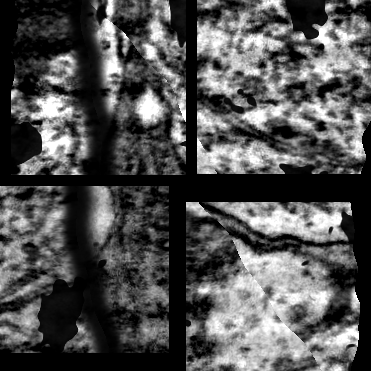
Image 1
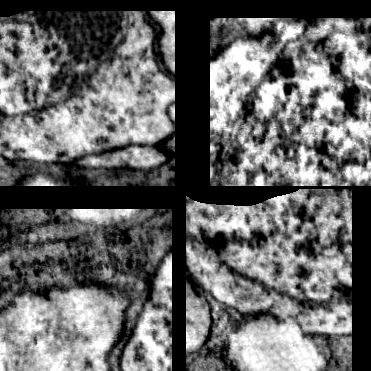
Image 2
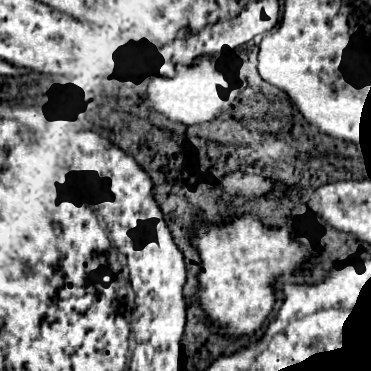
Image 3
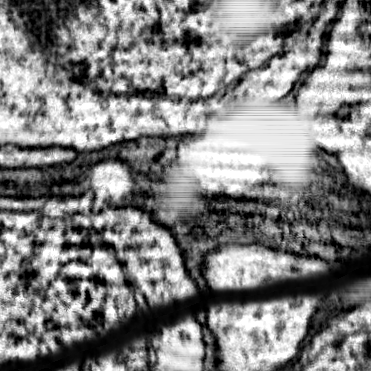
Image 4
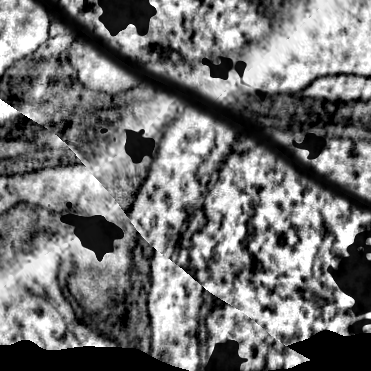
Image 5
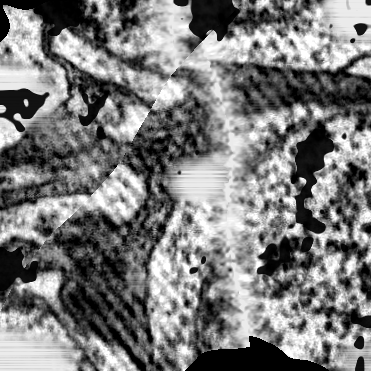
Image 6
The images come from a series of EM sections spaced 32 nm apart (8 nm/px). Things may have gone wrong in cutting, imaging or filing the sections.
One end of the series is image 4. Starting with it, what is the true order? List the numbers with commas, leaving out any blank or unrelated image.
4, 2, 1, 3, 5, 6

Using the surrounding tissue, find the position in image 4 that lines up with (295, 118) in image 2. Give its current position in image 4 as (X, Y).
(84, 294)

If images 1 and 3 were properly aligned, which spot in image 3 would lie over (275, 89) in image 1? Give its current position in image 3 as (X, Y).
(61, 247)

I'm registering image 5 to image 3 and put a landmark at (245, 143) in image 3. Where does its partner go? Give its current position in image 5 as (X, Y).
(51, 114)

